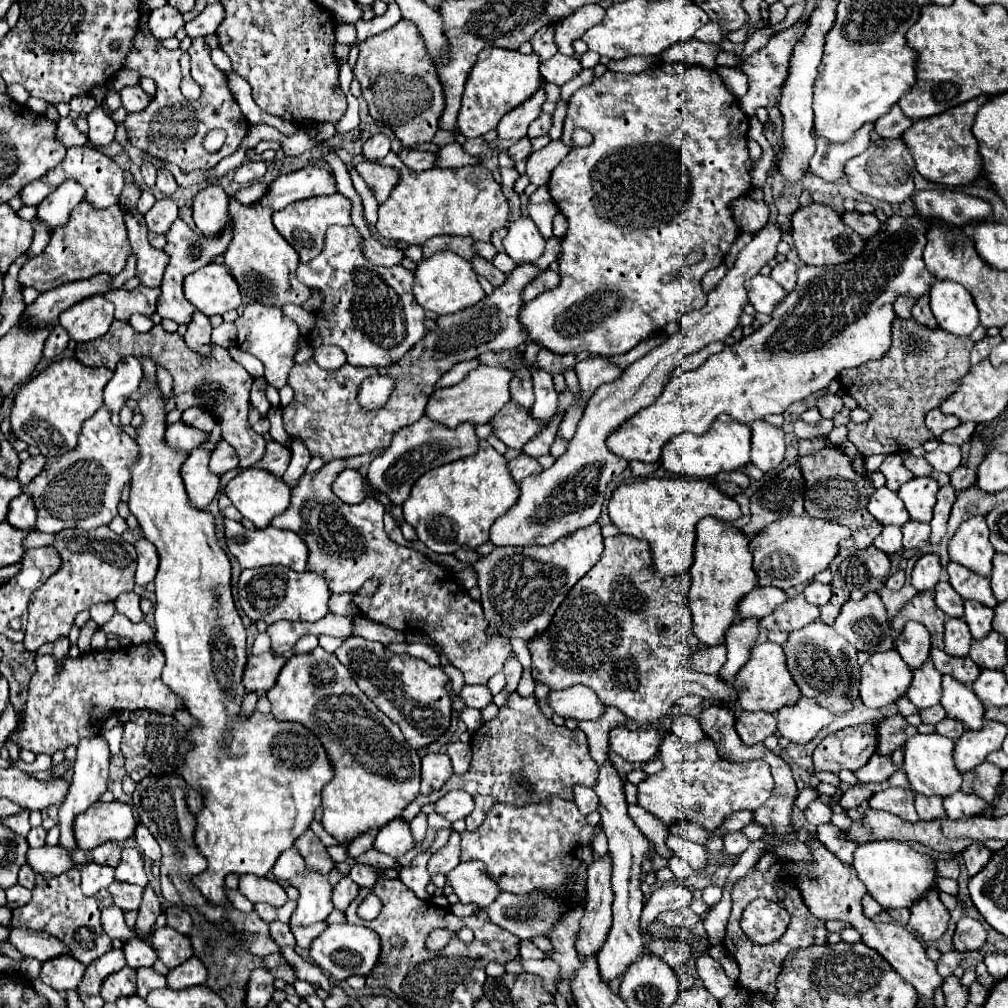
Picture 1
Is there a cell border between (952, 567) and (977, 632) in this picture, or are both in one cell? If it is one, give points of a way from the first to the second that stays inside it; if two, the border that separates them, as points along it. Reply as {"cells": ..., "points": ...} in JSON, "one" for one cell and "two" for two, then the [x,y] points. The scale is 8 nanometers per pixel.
{"cells":"two","points":[[964,601],[974,600],[977,602],[981,602],[981,604],[984,604],[989,608],[994,609]]}

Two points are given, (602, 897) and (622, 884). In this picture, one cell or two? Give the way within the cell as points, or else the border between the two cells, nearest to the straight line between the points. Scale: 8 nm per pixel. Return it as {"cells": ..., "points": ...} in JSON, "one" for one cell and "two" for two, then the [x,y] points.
{"cells":"two","points":[[598,953],[603,947],[612,926],[612,903],[614,896],[610,885],[611,865],[607,853]]}

